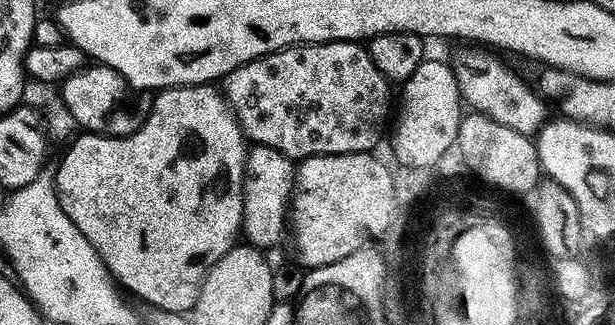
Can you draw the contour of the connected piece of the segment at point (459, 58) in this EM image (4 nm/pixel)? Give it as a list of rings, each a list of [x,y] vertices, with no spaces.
[[[458,47],[462,49],[458,49],[454,53],[454,58],[449,58],[448,64],[451,69],[454,70],[454,75],[456,79],[456,83],[458,84],[459,91],[461,93],[461,100],[465,102],[467,105],[470,104],[469,108],[473,110],[475,113],[482,113],[485,117],[491,117],[492,119],[496,119],[496,123],[504,123],[504,127],[512,127],[512,131],[520,131],[521,133],[525,133],[527,135],[534,135],[537,134],[538,130],[542,128],[543,125],[546,124],[548,120],[548,114],[546,114],[546,107],[548,107],[547,102],[543,100],[541,96],[533,88],[530,89],[526,86],[526,81],[524,78],[521,77],[520,74],[517,73],[514,69],[509,69],[508,66],[505,65],[504,62],[501,61],[501,56],[495,55],[493,52],[487,51],[485,48],[482,47]]]

